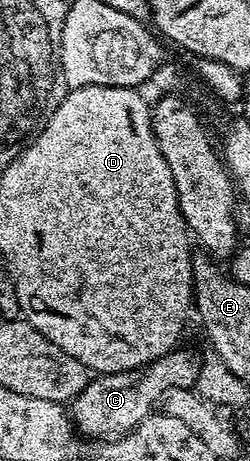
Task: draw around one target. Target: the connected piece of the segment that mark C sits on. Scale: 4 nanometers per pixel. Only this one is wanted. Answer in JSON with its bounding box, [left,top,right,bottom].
[70,349,201,437]

